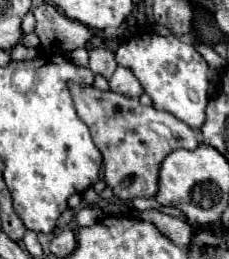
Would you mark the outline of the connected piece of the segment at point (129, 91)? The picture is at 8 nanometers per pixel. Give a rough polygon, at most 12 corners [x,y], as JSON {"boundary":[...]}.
{"boundary":[[117,67],[109,79],[113,91],[139,97],[141,83],[127,67]]}

